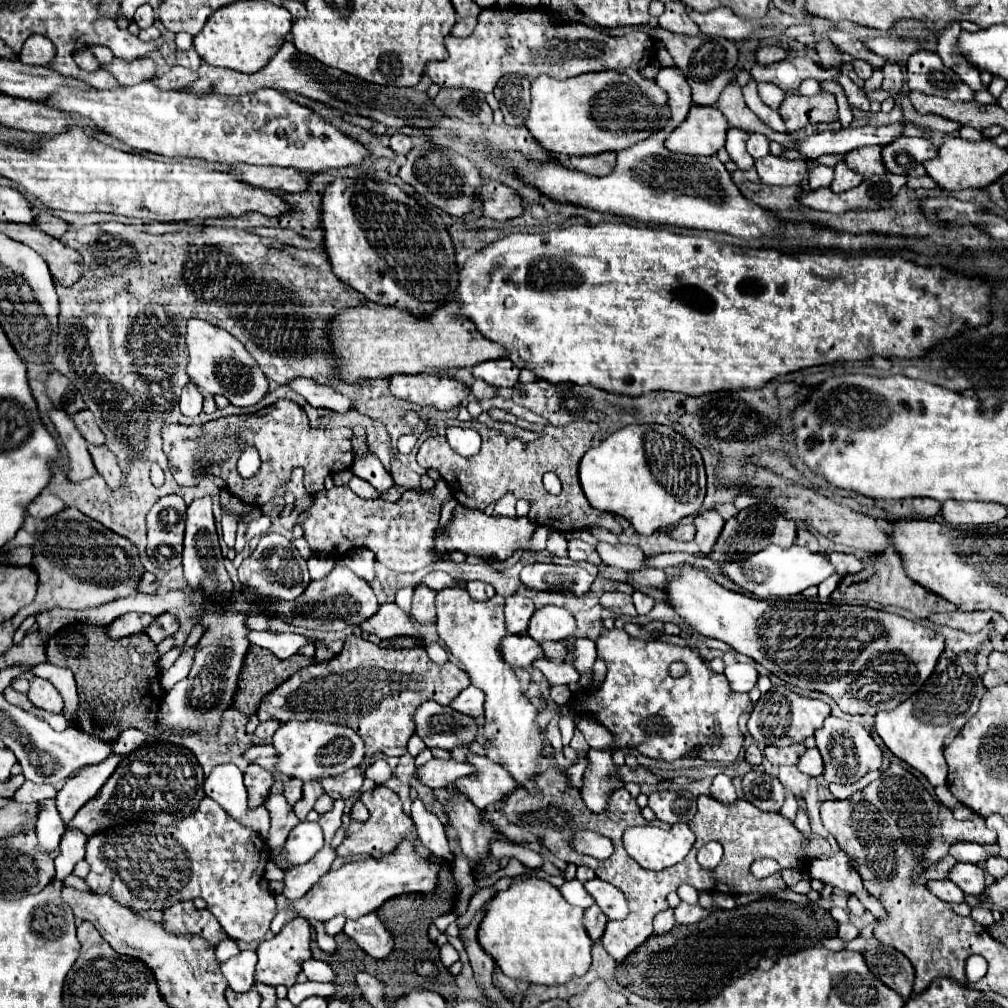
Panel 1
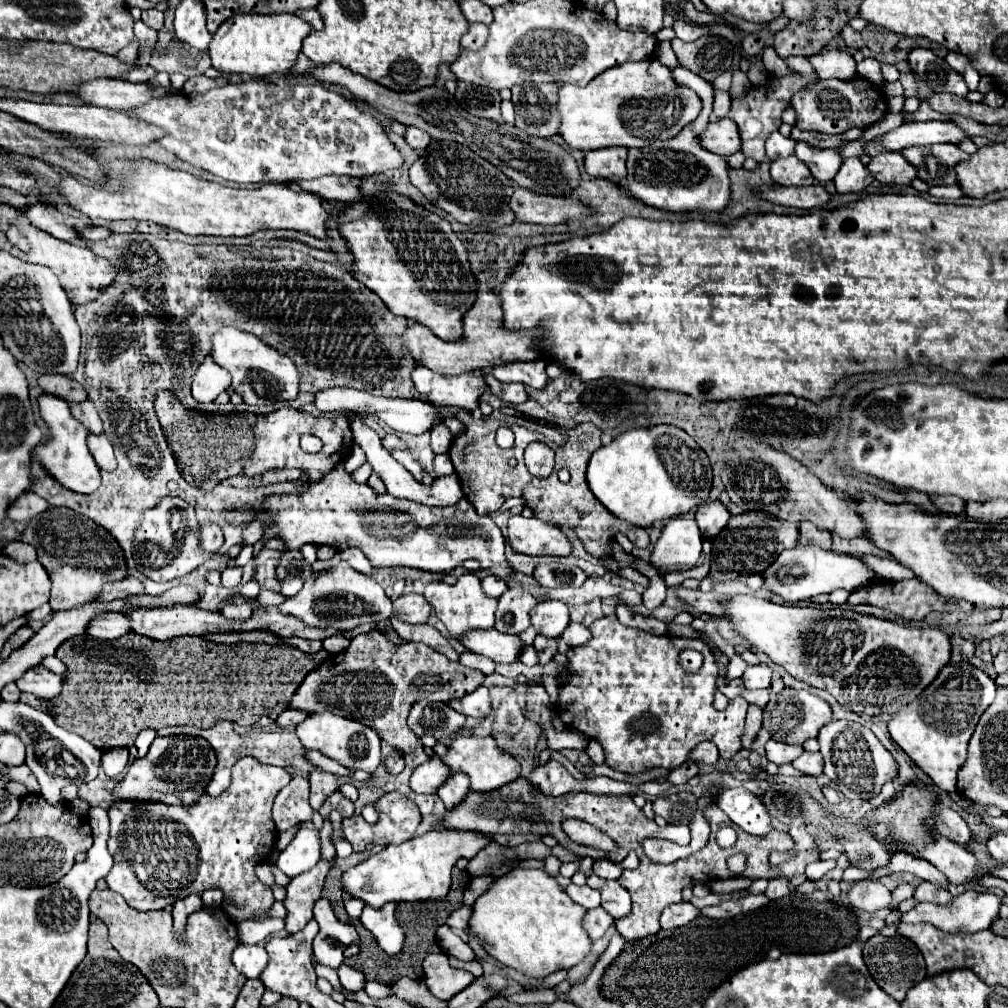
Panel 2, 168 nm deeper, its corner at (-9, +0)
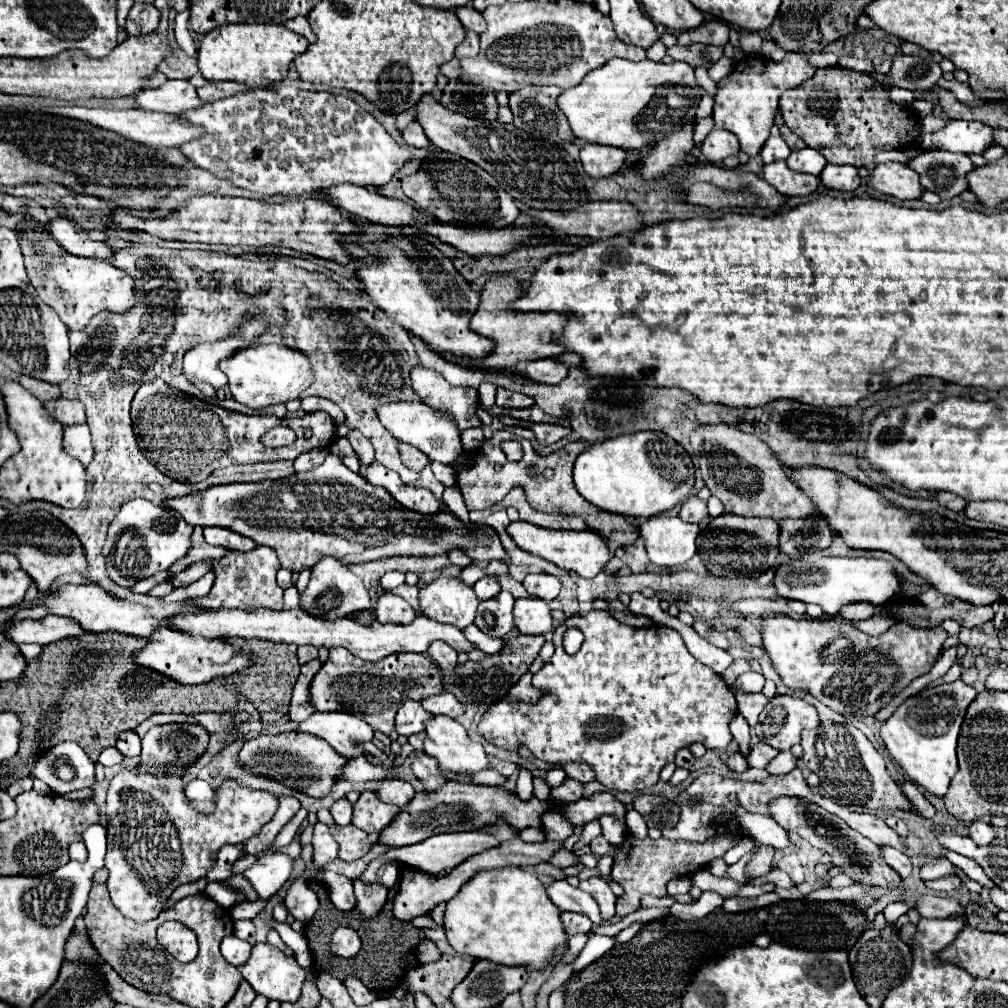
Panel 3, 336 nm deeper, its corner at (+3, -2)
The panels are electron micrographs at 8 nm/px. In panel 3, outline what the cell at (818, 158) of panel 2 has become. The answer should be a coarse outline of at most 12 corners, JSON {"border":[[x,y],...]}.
{"border":[[802,148],[786,160],[794,172],[820,174],[826,166],[818,150]]}

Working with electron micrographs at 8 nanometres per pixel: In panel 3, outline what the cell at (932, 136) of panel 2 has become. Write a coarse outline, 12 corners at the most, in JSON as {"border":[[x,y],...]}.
{"border":[[946,120],[934,134],[922,132],[920,146],[984,154],[994,130],[982,122]]}

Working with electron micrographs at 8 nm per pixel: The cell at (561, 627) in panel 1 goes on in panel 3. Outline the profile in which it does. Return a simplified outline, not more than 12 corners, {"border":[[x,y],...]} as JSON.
{"border":[[540,598],[514,602],[520,634],[550,632],[552,614]]}

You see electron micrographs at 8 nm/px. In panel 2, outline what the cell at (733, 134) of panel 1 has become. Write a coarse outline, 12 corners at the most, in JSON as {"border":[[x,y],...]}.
{"border":[[770,78],[728,116],[738,124],[744,156],[762,162],[764,142],[782,110],[808,80]]}

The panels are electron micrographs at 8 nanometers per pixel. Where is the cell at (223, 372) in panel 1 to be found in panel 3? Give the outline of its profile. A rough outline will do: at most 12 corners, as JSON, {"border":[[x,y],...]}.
{"border":[[284,344],[220,362],[234,400],[266,408],[314,382],[308,356]]}

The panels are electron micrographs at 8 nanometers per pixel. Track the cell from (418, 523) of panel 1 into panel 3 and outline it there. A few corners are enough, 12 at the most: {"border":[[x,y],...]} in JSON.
{"border":[[328,454],[280,480],[162,502],[302,572],[442,556],[468,534],[476,562],[504,560],[490,526],[416,514]]}

